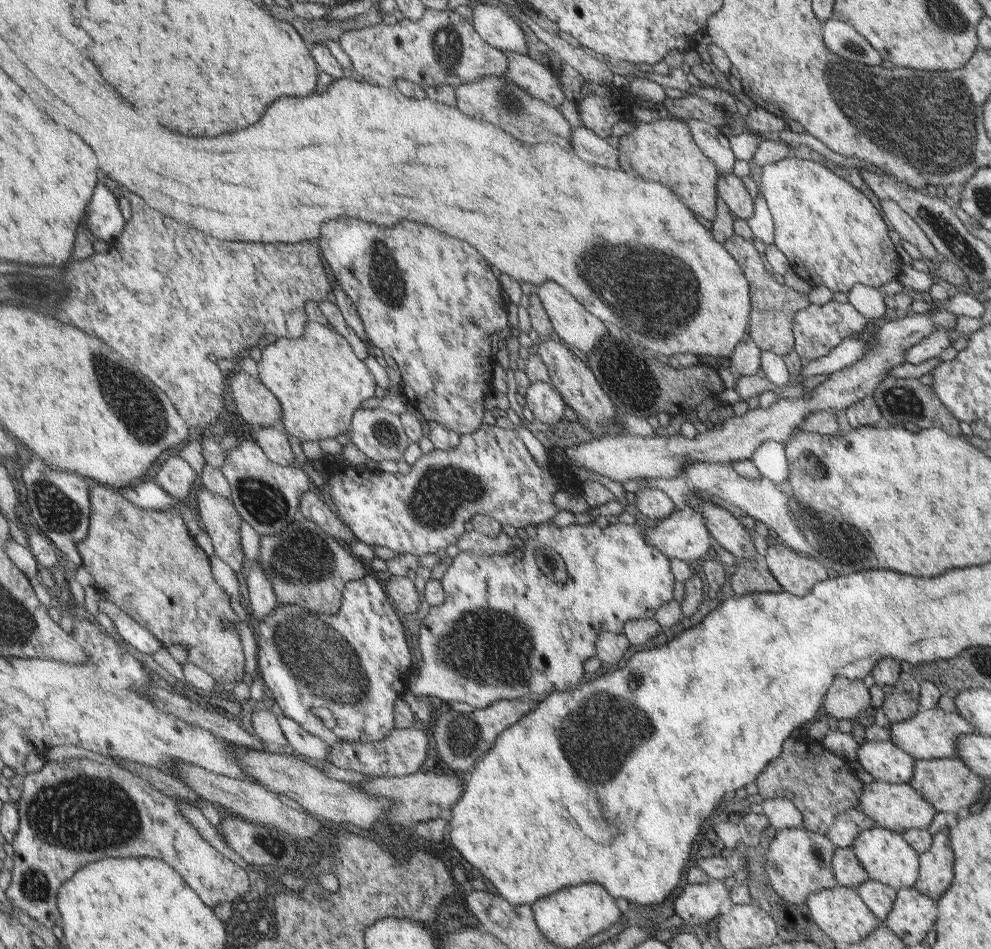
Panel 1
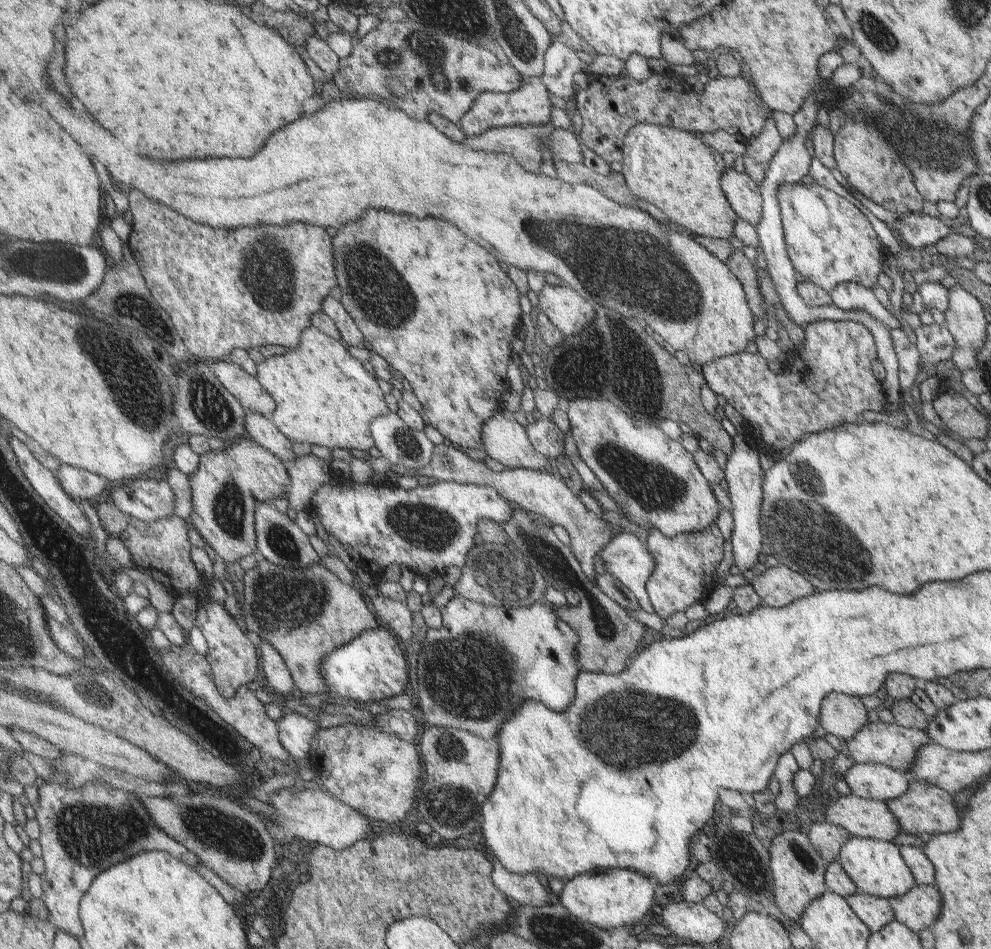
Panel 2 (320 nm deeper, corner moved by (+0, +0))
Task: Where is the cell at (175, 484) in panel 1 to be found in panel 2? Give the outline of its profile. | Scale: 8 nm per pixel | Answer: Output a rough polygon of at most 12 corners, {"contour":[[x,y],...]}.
{"contour":[[134,479],[112,498],[145,522],[175,512],[167,480]]}

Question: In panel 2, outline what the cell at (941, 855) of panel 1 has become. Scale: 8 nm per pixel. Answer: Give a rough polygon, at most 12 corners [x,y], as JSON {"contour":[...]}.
{"contour":[[914,884],[892,897],[894,920],[911,932],[929,928],[939,912],[934,885]]}

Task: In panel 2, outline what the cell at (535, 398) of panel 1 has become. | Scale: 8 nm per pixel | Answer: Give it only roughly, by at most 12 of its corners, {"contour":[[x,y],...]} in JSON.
{"contour":[[549,418],[525,426],[529,444],[541,456],[564,452],[563,432]]}

